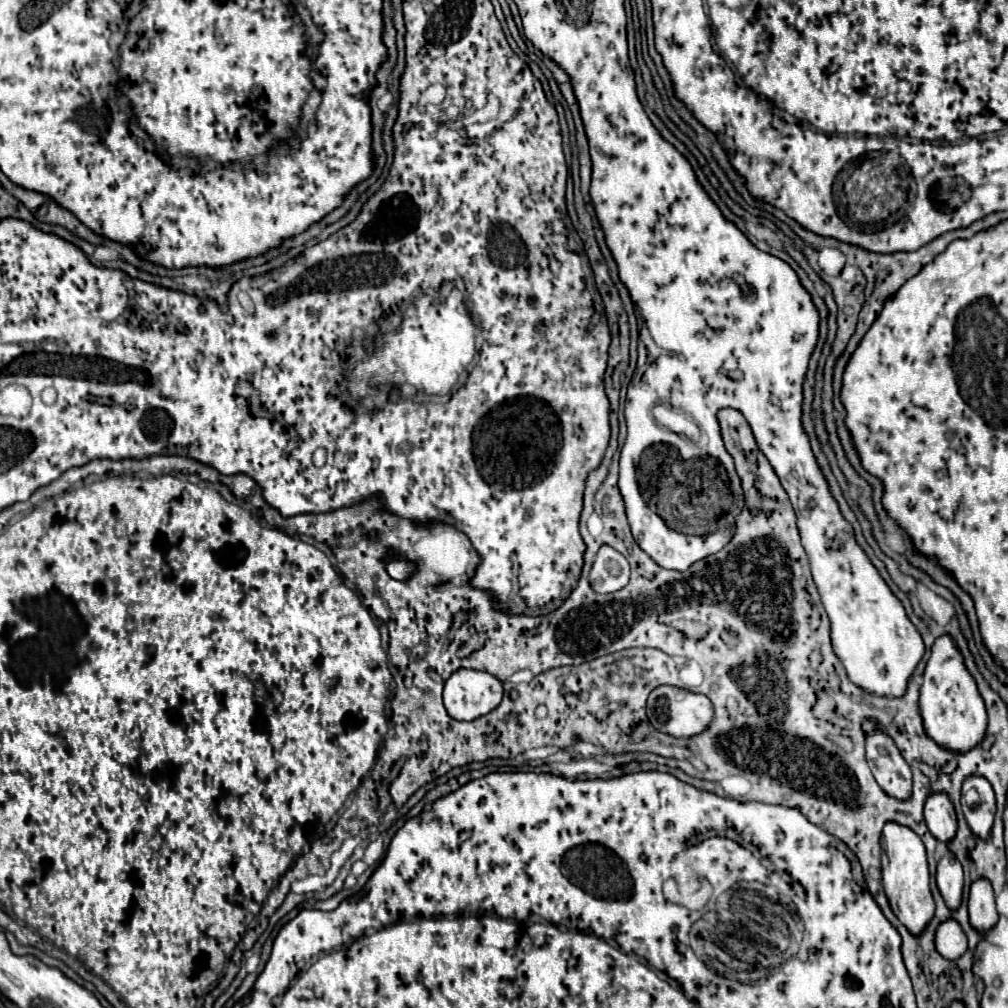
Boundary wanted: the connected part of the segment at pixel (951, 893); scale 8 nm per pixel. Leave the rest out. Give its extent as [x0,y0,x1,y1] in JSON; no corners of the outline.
[937,853,963,911]

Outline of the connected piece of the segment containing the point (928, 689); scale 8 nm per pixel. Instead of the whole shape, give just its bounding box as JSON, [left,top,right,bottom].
[919,635,987,751]

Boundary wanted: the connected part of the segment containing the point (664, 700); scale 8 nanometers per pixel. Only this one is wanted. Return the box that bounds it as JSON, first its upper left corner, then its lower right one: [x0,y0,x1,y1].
[647,685,713,737]

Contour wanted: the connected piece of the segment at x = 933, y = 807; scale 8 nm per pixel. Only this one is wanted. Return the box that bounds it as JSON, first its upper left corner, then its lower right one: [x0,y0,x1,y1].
[925,793,957,841]

